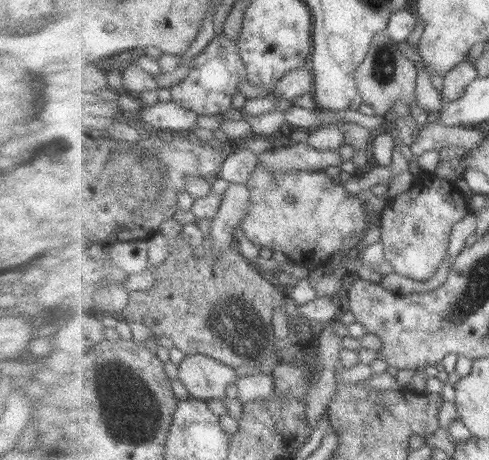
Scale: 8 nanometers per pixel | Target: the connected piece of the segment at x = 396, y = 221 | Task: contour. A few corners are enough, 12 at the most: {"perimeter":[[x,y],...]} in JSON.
{"perimeter":[[422,172],[381,215],[394,271],[430,281],[470,215],[456,182]]}

